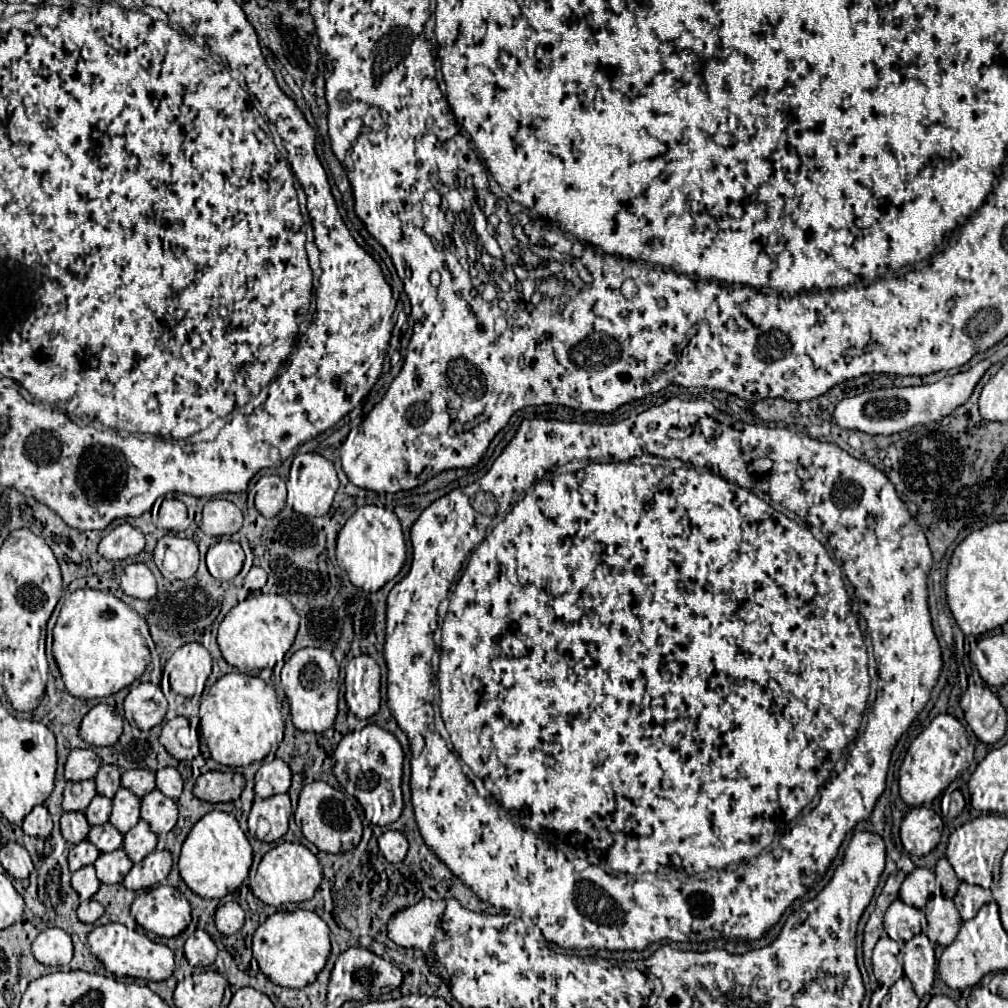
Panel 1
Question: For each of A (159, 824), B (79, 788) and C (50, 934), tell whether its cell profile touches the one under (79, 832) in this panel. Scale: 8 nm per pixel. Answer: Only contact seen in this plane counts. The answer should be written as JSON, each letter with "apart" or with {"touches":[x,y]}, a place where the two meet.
{"A":"apart","B":{"touches":[73,810]},"C":"apart"}

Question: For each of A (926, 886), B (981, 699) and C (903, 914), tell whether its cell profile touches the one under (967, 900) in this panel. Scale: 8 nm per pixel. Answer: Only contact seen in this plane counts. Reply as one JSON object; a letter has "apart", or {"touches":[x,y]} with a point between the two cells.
{"A":"apart","B":"apart","C":"apart"}

